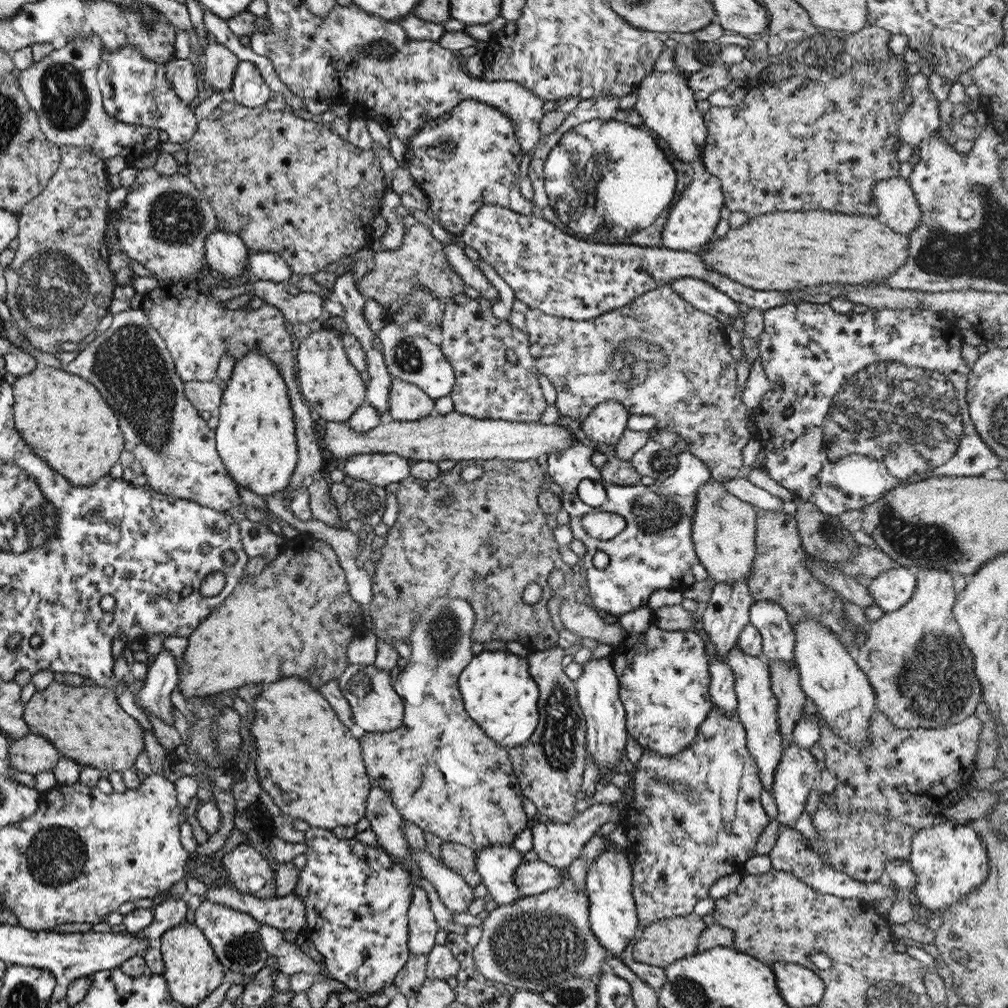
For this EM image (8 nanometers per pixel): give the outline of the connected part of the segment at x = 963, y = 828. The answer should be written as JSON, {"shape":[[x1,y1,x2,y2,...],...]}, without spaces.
{"shape":[[938,822,917,830,910,842,910,852,906,859,915,873,915,898,926,909,940,913,957,904,957,899,973,891,985,882,988,859,979,832,971,828,971,823]]}

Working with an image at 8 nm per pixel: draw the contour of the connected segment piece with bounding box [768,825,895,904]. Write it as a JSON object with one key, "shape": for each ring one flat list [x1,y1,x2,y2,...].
{"shape":[[792,825,780,826,779,830,777,830,775,843,771,850,769,850,768,856,773,869,791,873,803,884,821,894,846,899,864,900,868,904,871,902,879,903,883,898,889,898,892,902,895,902,895,891,893,891,891,885,886,884,885,878,871,881,871,883,857,881,847,876,844,872,839,872,830,866,828,867,826,864,823,864,820,856,816,855,809,846,809,842,797,830,794,830]]}

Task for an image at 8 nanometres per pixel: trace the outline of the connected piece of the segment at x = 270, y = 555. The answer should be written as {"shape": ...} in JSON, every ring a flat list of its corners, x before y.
{"shape":[[247,518,238,521,238,525,242,548,249,559,261,556,261,558,271,561,279,554,279,546,285,541,280,535,271,533,271,531,264,527,260,522,251,522]]}

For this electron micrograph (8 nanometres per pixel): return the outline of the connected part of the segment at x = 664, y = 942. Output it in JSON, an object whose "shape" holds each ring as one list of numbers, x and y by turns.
{"shape":[[691,912,688,915,673,916,655,920,644,926,637,939,630,942,630,954,638,963,668,970,669,966,680,958,692,955,697,950,697,937,707,927,700,916]]}

